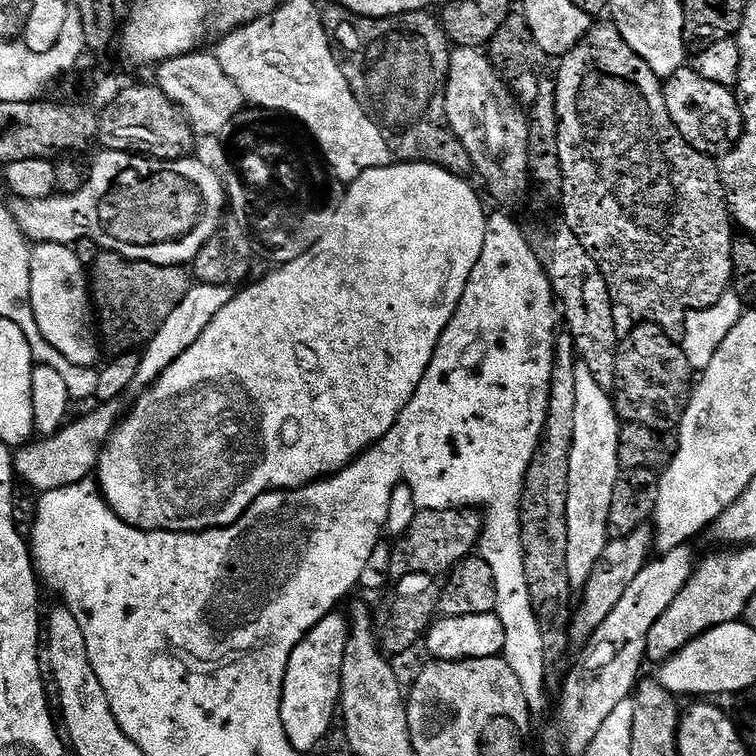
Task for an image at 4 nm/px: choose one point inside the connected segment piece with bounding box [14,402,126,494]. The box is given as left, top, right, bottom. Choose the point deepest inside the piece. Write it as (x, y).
(71, 455)

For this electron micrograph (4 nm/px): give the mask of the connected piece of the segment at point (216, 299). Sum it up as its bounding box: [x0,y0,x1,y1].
[131,283,233,394]

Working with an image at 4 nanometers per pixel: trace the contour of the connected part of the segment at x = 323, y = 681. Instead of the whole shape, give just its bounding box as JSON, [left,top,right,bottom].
[282,612,349,754]

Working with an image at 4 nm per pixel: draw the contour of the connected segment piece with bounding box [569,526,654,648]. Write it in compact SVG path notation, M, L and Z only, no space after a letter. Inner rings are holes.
M645 526L634 530L628 536L615 537L608 543L600 559L598 568L592 572L590 579L582 589L582 604L577 607L573 615L572 625L569 628L569 641L578 648L587 645L592 639L593 632L606 622L607 615L617 606L618 601L626 594L626 588L634 578L638 578L654 552L654 532L651 527Z

